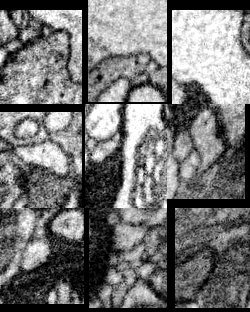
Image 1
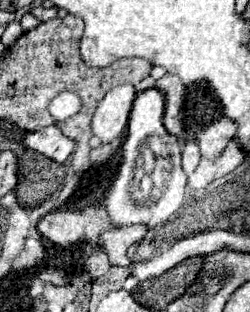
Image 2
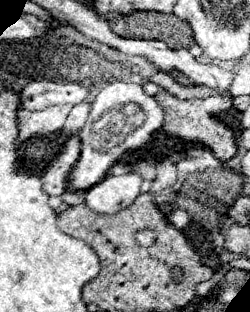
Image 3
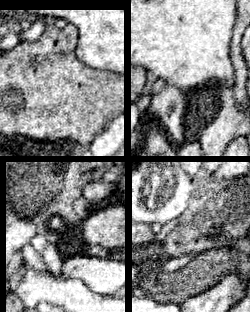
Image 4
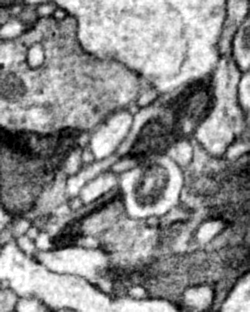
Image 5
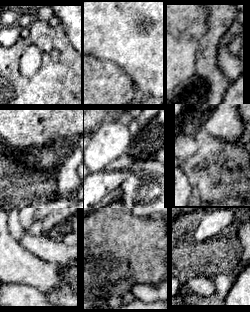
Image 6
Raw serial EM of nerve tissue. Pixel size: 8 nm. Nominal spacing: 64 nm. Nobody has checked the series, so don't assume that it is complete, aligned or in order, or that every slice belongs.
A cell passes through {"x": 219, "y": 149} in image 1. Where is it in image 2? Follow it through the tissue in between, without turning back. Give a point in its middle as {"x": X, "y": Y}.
{"x": 217, "y": 137}

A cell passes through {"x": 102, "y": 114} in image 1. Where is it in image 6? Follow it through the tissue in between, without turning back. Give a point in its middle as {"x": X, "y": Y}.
{"x": 111, "y": 141}

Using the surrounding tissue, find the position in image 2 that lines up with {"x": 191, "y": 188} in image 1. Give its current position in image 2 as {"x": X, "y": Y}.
{"x": 193, "y": 204}

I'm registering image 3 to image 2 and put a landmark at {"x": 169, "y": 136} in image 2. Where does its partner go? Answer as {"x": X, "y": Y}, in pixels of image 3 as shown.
{"x": 81, "y": 143}

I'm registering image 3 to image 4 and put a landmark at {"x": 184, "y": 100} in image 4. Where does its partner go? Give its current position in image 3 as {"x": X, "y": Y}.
{"x": 48, "y": 170}

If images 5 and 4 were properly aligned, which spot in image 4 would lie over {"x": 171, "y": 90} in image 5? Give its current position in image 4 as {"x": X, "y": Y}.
{"x": 176, "y": 90}

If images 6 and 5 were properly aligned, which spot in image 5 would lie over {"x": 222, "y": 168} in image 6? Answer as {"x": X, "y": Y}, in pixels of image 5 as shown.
{"x": 214, "y": 170}

